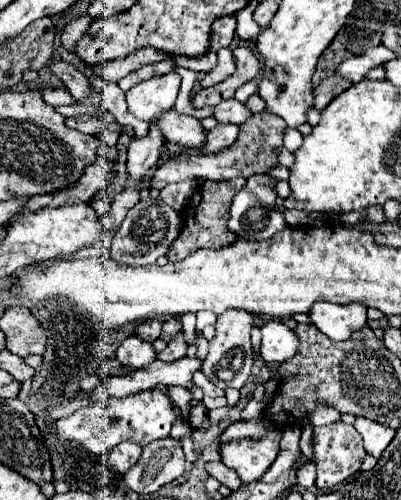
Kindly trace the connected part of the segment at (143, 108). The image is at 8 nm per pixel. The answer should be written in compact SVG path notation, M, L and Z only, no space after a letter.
M167 73L133 85L125 93L129 111L137 119L143 119L147 123L155 121L155 117L161 117L161 113L167 113L167 109L173 109L179 93L179 83L181 83L181 77L177 73Z

